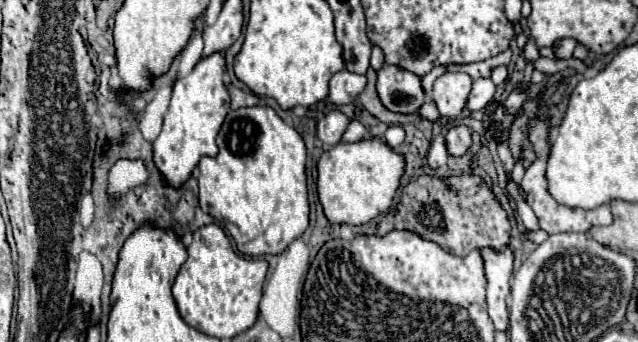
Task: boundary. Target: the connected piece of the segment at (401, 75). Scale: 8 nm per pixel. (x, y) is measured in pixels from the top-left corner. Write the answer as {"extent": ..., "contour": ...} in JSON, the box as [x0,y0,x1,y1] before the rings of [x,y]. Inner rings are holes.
{"extent":[376,65,426,113],"contour":[[[384,65],[378,71],[376,91],[382,105],[392,113],[418,113],[422,103],[426,101],[420,77],[396,65]]]}

